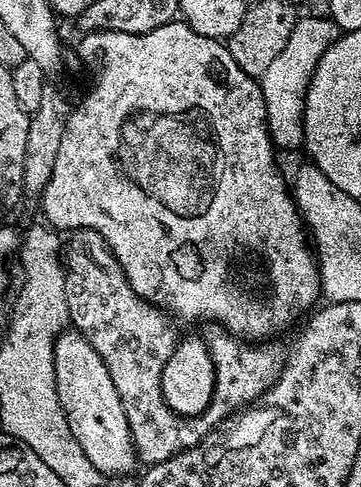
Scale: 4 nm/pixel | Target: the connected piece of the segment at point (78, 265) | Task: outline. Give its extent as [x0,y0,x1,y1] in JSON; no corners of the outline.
[64,228,284,467]

